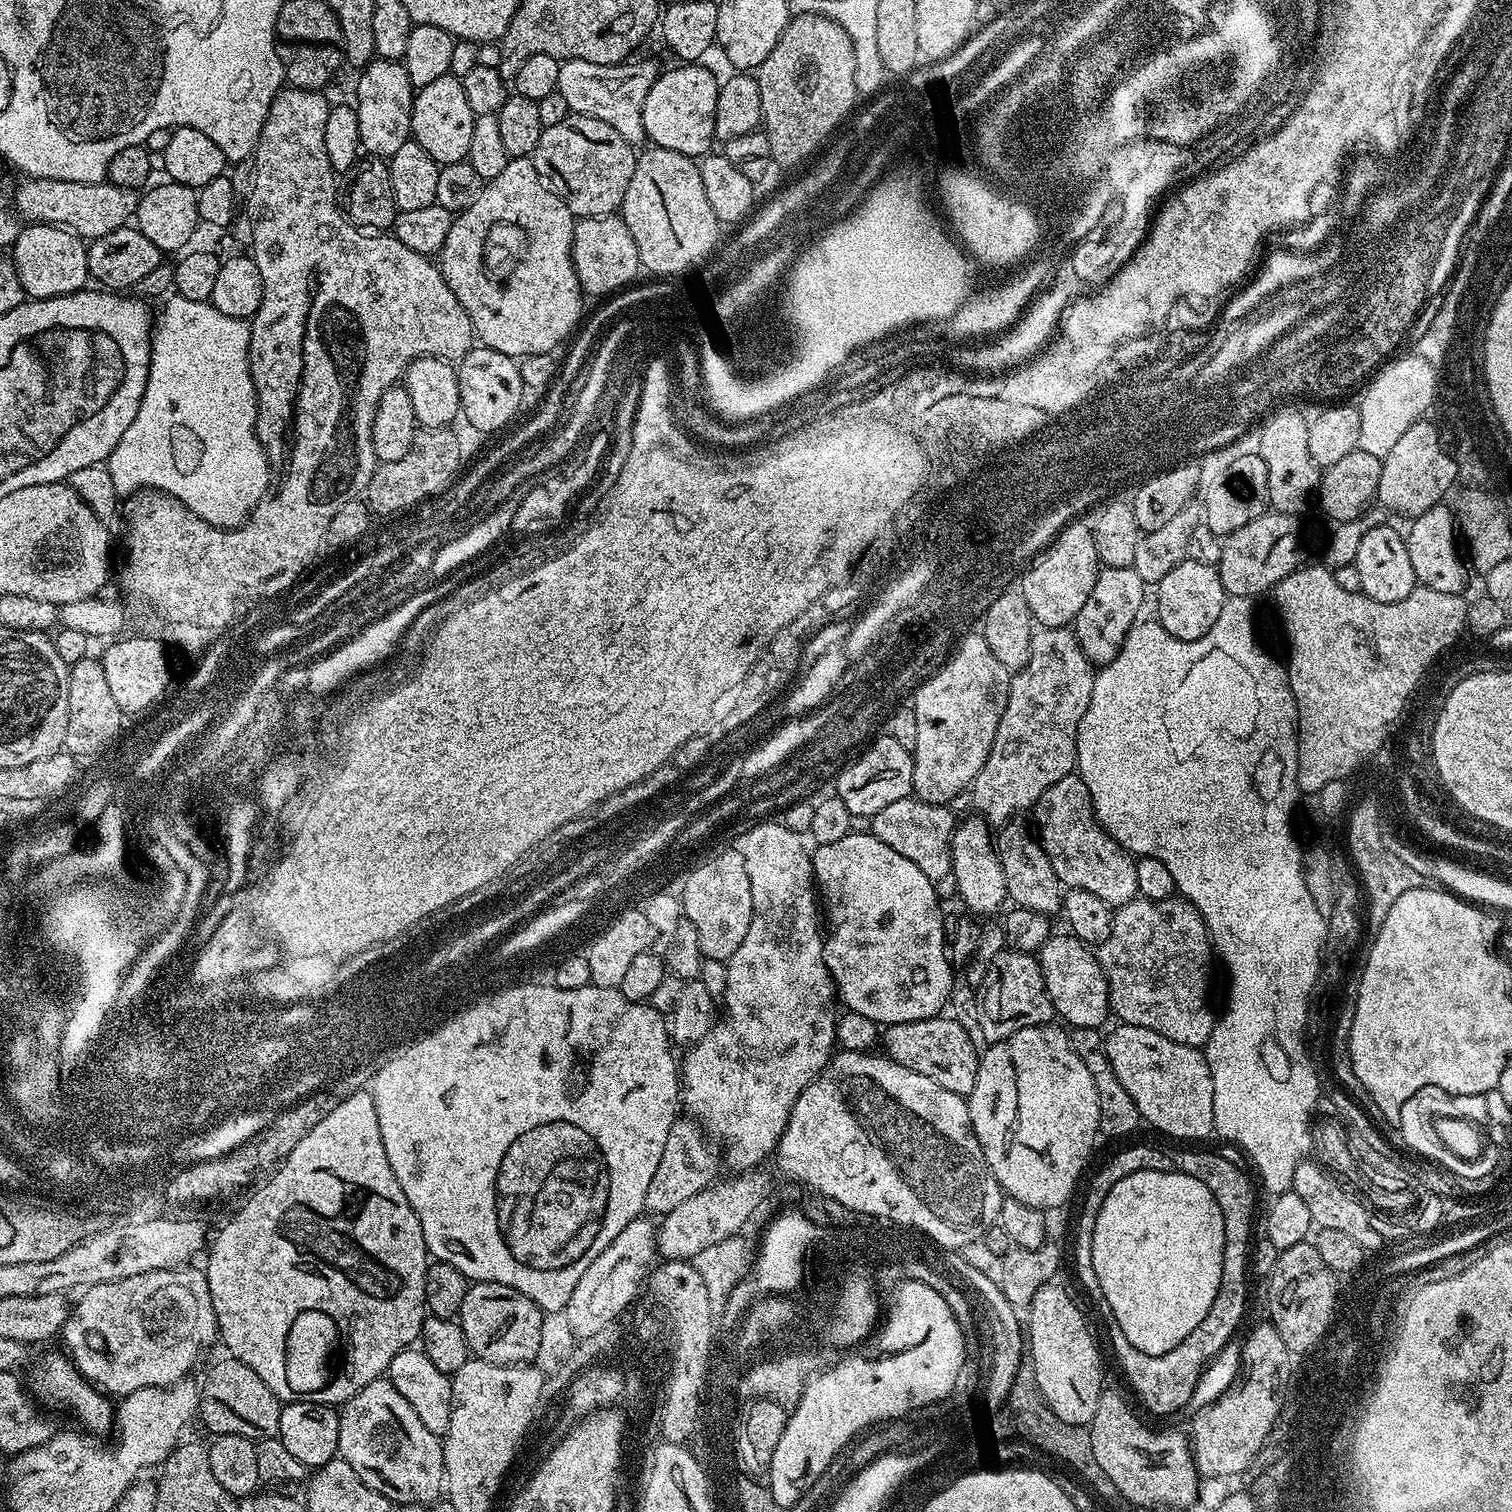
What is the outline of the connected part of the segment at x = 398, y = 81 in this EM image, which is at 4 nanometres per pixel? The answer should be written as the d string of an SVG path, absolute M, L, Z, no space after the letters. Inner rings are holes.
M399 60L372 61L359 73L354 107L358 118L361 149L372 158L390 158L412 134L412 97L414 89Z

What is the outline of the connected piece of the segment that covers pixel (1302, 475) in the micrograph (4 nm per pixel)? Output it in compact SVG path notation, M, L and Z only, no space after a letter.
M1277 409L1263 421L1263 424L1258 455L1262 462L1266 462L1269 505L1279 513L1299 517L1300 512L1307 510L1311 500L1313 503L1322 475L1321 469L1311 456L1305 423L1294 412L1281 412Z

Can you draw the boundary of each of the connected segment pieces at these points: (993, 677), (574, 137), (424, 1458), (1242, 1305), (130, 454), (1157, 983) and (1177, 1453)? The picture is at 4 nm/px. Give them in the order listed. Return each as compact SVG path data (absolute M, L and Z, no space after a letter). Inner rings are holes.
M978 639L965 644L956 660L946 661L929 679L932 684L928 682L919 697L920 742L912 769L912 790L917 800L948 806L982 770L1012 682L1010 669Z
M569 114L566 118L562 118L562 122L556 123L555 126L546 128L543 134L538 138L538 146L530 157L536 172L541 180L547 184L550 191L558 198L562 198L562 202L567 206L573 217L581 216L610 216L621 211L624 195L626 194L626 186L630 186L630 178L634 178L634 166L636 165L637 153L634 151L633 145L626 142L626 138L622 138L622 134L618 134L618 130L614 130L614 126L606 126L606 122L602 122L598 118L590 118L589 116L577 116Z
M381 1378L370 1382L358 1394L344 1401L339 1409L340 1425L338 1426L339 1459L350 1462L354 1466L354 1474L370 1486L378 1494L390 1498L393 1505L435 1504L441 1499L444 1483L444 1446L441 1437L436 1436L426 1426L422 1426L422 1418L414 1414L414 1406L398 1394L392 1381Z
M1180 1146L1175 1149L1177 1160L1176 1171L1190 1174L1190 1178L1198 1178L1198 1182L1206 1182L1222 1209L1222 1218L1226 1226L1226 1242L1224 1243L1224 1261L1222 1262L1222 1282L1218 1286L1218 1294L1214 1298L1214 1306L1170 1350L1161 1356L1146 1354L1134 1346L1130 1346L1130 1338L1122 1334L1122 1326L1109 1319L1108 1340L1120 1359L1120 1368L1126 1379L1132 1383L1134 1391L1140 1395L1140 1400L1156 1416L1167 1418L1172 1412L1179 1412L1184 1408L1194 1394L1198 1380L1202 1378L1203 1370L1209 1362L1237 1335L1240 1323L1244 1320L1244 1311L1248 1308L1248 1284L1244 1275L1250 1272L1250 1245L1253 1243L1252 1215L1256 1212L1256 1192L1248 1181L1248 1176L1232 1160L1219 1156L1216 1152L1199 1152L1196 1146Z
M172 294L163 301L163 304L164 309L161 310L160 316L158 312L154 320L152 361L148 371L146 390L142 394L142 402L138 406L138 414L134 418L134 422L130 422L126 434L122 434L118 446L114 446L114 450L106 461L106 467L120 498L128 498L141 489L156 489L186 505L188 511L198 514L198 518L202 518L207 524L212 524L216 528L237 528L247 520L254 507L265 499L268 492L266 491L268 479L270 479L266 454L261 442L255 436L256 392L251 378L250 362L248 361L251 340L250 324L247 320L230 318L226 314L222 314L222 310L218 310L206 300L194 302L182 298L179 294Z
M1137 898L1115 909L1110 938L1095 949L1108 983L1108 1007L1122 1024L1146 1026L1191 1048L1207 1044L1218 1019L1212 1009L1214 949L1208 927L1186 899Z
M1105 1390L1100 1393L1098 1398L1098 1410L1094 1410L1094 1418L1092 1423L1088 1428L1088 1433L1090 1434L1090 1446L1094 1446L1094 1458L1098 1458L1098 1466L1102 1470L1106 1470L1106 1478L1110 1478L1110 1482L1114 1482L1117 1493L1121 1497L1125 1496L1132 1504L1137 1504L1140 1508L1152 1508L1157 1504L1160 1508L1188 1508L1196 1500L1196 1495L1200 1492L1200 1483L1202 1483L1202 1477L1196 1470L1196 1463L1192 1461L1192 1445L1190 1443L1189 1437L1184 1436L1180 1433L1180 1430L1168 1430L1172 1432L1155 1432L1152 1428L1147 1428L1134 1413L1128 1409L1128 1404L1119 1396L1116 1392L1111 1392L1111 1390Z

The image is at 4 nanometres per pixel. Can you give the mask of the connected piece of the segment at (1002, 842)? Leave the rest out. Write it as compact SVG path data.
M1020 818L1009 821L1001 829L1002 834L1000 836L999 833L996 844L1006 876L1008 897L1019 908L1047 916L1054 916L1054 913L1057 915L1063 907L1064 892L1060 879L1054 873L1054 866L1050 865L1039 839L1032 833L1031 827L1022 821Z

